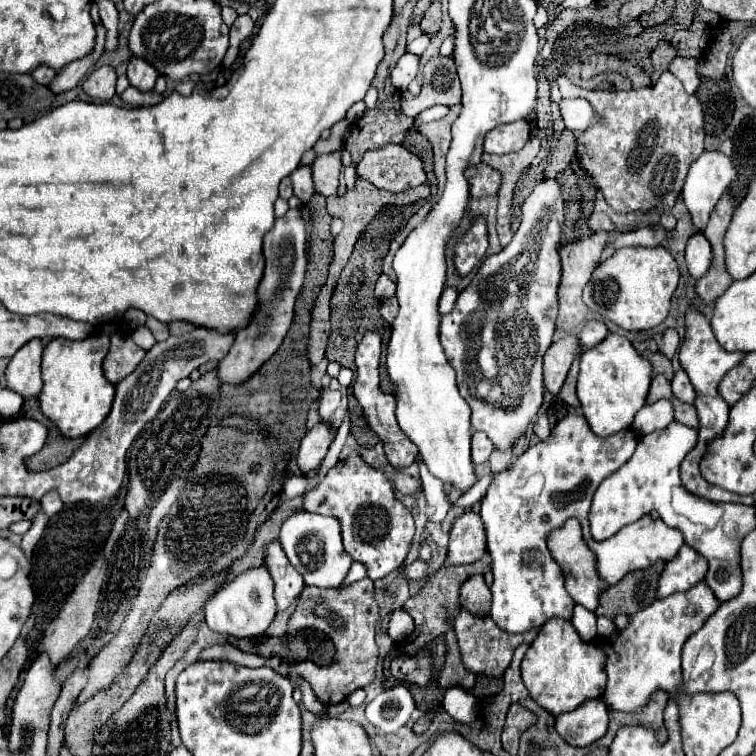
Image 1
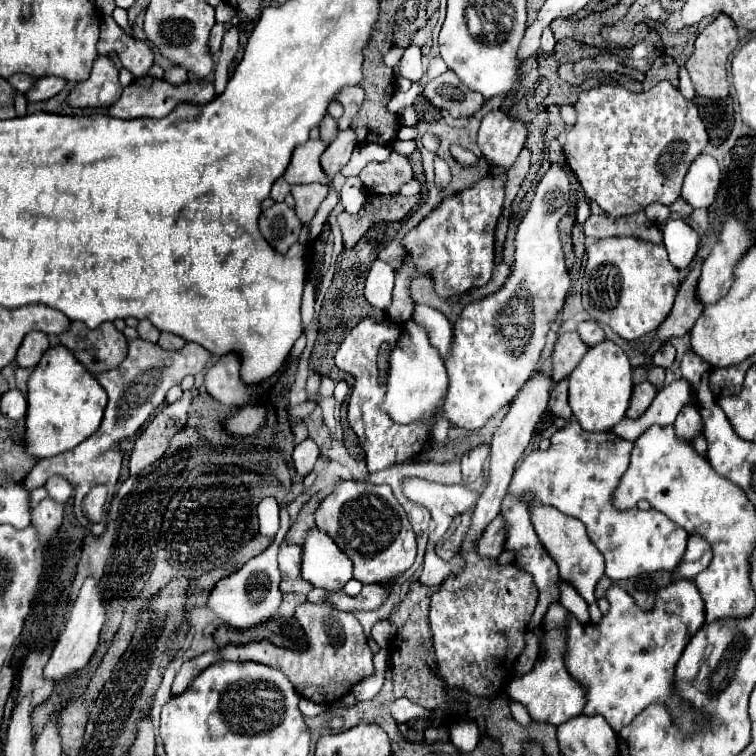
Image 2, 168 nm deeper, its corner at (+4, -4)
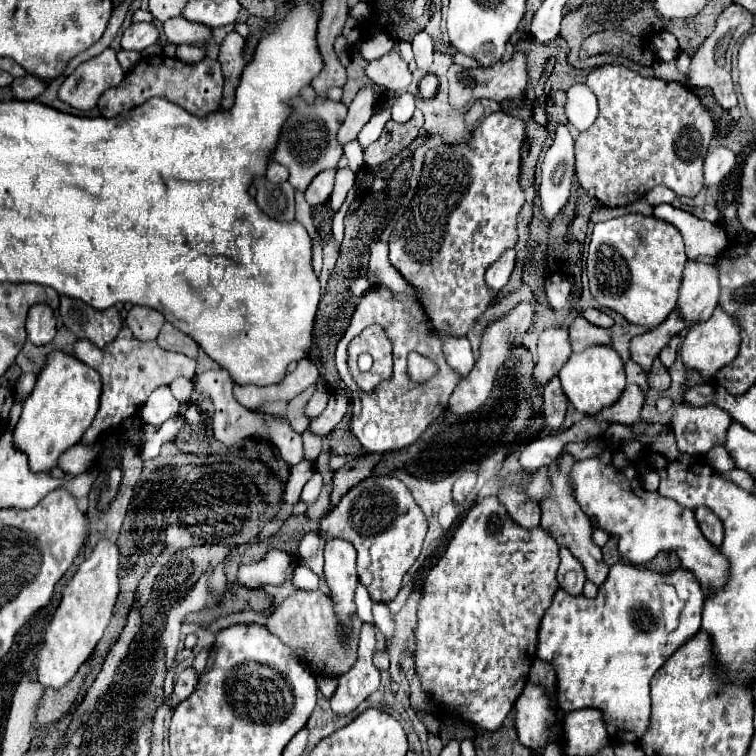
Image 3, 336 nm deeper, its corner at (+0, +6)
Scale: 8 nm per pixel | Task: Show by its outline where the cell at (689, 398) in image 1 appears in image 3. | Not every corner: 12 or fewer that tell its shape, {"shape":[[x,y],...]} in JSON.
{"shape":[[679,404],[671,430],[681,452],[725,444],[733,418],[713,404]]}

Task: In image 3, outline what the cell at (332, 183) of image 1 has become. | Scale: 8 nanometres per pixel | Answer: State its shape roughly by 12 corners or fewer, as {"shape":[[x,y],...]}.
{"shape":[[363,86],[349,104],[341,144],[357,138],[359,130],[373,116],[375,92]]}

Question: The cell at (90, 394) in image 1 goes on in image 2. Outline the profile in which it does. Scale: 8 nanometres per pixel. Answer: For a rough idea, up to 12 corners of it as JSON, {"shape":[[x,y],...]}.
{"shape":[[59,344],[33,370],[27,450],[51,458],[99,428],[107,394]]}

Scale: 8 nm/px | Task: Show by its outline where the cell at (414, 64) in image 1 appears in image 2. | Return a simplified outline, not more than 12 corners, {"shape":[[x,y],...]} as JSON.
{"shape":[[409,46],[401,58],[397,78],[417,82],[425,70],[421,50]]}

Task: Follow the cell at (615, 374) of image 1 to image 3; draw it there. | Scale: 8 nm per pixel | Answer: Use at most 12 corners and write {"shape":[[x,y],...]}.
{"shape":[[611,346],[573,352],[559,370],[575,410],[595,416],[625,390]]}

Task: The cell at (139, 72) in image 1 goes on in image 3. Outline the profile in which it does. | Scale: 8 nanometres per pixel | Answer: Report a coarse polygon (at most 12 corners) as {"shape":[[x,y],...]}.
{"shape":[[157,26],[125,28],[121,48],[143,52],[159,40]]}

